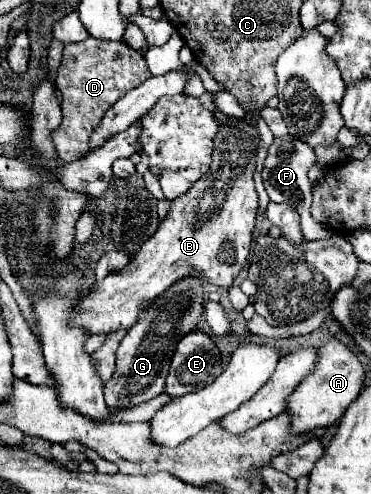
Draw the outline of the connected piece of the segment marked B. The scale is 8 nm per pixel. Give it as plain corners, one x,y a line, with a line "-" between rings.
225,117
219,125
219,131
215,135
215,149
213,149
213,163
209,171
181,197
171,201
171,209
165,215
165,219
159,223
157,233
141,243
141,249
133,255
135,259
125,267
121,273
113,273
105,277
103,281
97,281
91,289
91,295
87,295
81,301
83,313
73,317
75,325
85,327
89,333
111,333
117,329
129,329
135,325
149,301
153,301
157,295
161,295
175,279
187,277
187,275
199,275
201,279
229,289
233,279
243,269
243,263
249,257
249,249
253,243
253,229
255,229
255,215
257,215
257,191
253,183
255,175
255,159
259,149
259,129
251,121
251,117

